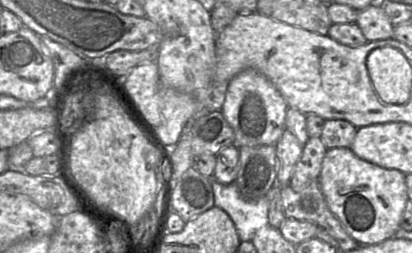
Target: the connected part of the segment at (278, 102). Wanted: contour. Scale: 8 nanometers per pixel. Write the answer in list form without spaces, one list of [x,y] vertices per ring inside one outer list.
[[[247,69],[236,75],[227,85],[221,112],[235,133],[235,145],[261,146],[272,145],[281,138],[285,127],[288,105],[263,74],[254,69]]]

